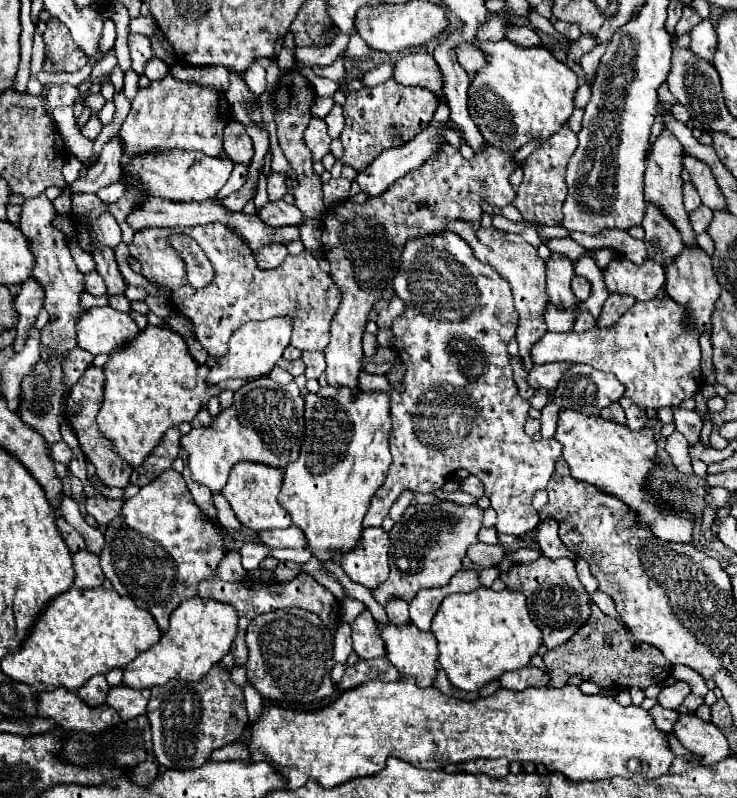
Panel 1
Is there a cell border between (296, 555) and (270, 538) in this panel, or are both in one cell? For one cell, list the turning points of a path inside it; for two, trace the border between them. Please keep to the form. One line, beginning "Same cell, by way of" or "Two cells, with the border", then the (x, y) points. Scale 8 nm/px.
Two cells, with the border (270, 549), (307, 548)

